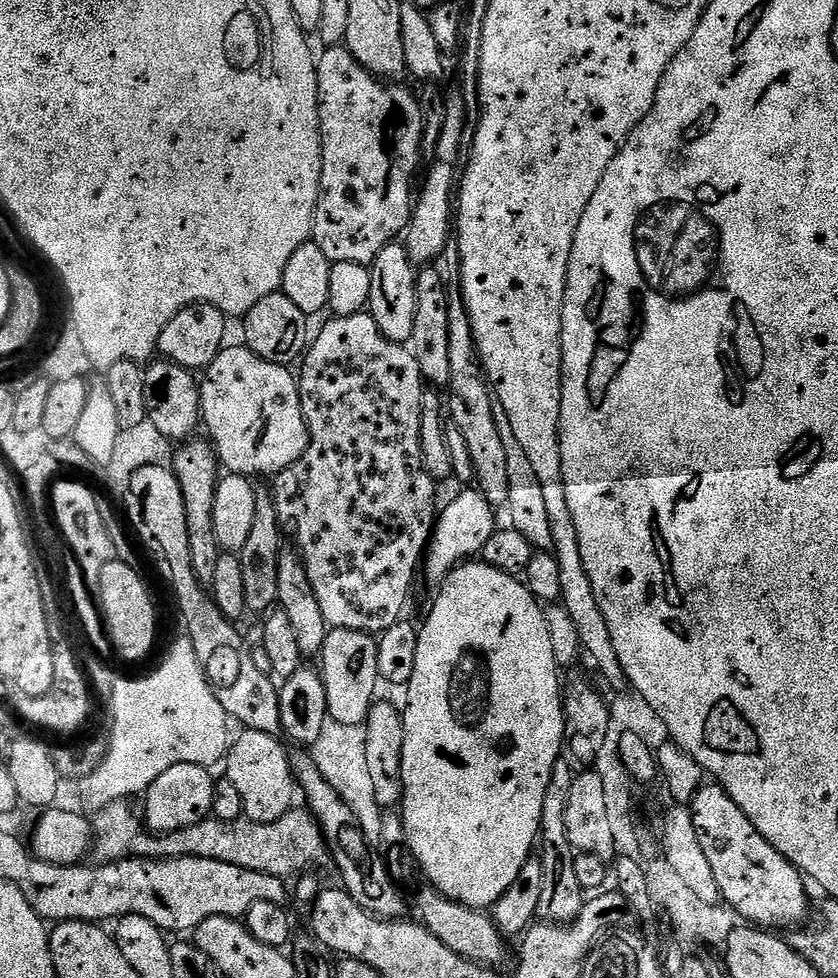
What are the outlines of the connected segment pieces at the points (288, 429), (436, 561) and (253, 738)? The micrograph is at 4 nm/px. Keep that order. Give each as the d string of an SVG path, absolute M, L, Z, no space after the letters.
M246 346L220 349L218 358L203 369L200 415L221 465L234 476L275 477L306 452L308 427L302 414L300 386L283 364L263 360Z
M469 486L465 492L460 492L448 505L439 509L436 523L432 529L432 539L424 553L422 561L422 576L433 586L443 584L444 579L461 564L479 557L484 551L490 534L498 527L496 521L497 509L475 487Z
M253 728L241 731L241 736L231 741L226 765L226 778L234 782L238 794L242 797L243 819L253 820L255 824L278 822L282 814L293 808L298 796L298 784L294 779L294 764L288 761L288 752L284 749L285 741L280 736L271 736Z

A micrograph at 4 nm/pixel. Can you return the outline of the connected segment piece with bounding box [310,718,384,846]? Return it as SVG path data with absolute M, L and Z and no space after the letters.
M329 718L322 726L322 734L311 749L311 759L318 766L322 778L330 782L338 790L338 794L354 810L354 818L358 818L358 826L362 826L364 837L369 844L376 846L382 841L382 822L384 812L374 798L374 785L370 782L370 769L366 767L366 734L361 726L342 726L342 722L334 722Z

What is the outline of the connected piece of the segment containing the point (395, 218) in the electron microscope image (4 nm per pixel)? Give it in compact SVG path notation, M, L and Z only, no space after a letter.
M328 46L323 49L324 53L319 53L316 62L316 77L318 78L318 106L320 107L320 137L322 138L322 182L320 183L320 197L316 203L316 213L312 219L311 243L326 254L326 258L333 264L338 262L358 262L371 266L374 258L382 254L382 250L387 244L393 243L407 229L408 222L412 218L414 207L414 188L412 192L412 179L416 176L416 167L422 161L420 143L424 137L424 123L422 122L422 110L417 93L411 92L408 88L396 84L400 82L385 82L381 77L372 75L352 57L352 53L344 46Z

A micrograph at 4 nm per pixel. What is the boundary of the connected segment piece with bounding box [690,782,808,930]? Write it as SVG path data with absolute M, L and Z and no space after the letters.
M705 782L692 799L690 809L694 830L698 830L698 842L714 869L723 903L728 903L744 919L741 921L768 930L779 929L779 924L788 930L807 921L804 920L808 916L805 877L758 834L754 822L738 810L738 802L724 793L721 784Z

